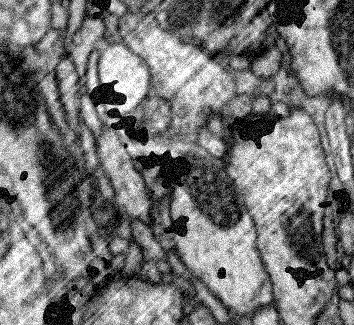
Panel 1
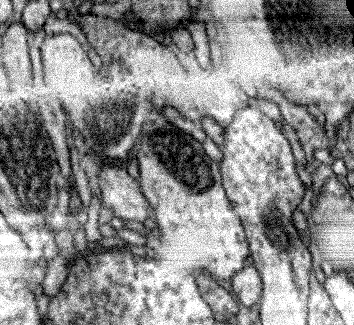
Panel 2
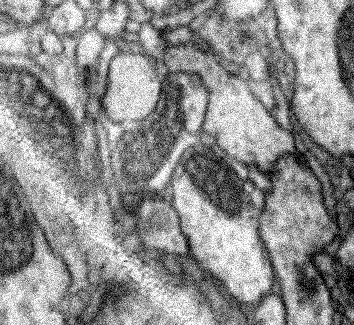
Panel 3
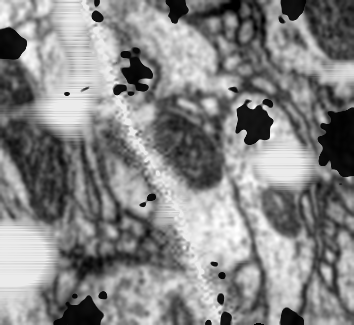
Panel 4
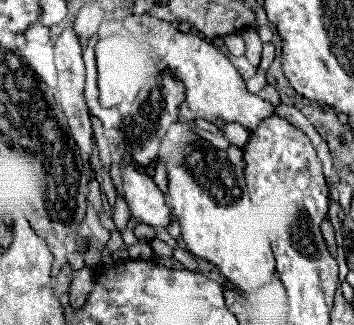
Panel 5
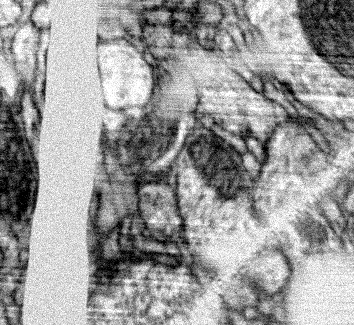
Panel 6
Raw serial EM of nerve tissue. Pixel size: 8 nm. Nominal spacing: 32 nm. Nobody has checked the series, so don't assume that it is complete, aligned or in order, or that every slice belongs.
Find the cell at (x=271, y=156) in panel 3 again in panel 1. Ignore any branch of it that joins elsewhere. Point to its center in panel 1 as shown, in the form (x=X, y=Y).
(x=189, y=77)

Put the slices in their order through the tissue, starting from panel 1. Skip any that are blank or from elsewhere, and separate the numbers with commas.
1, 4, 5, 2, 6, 3

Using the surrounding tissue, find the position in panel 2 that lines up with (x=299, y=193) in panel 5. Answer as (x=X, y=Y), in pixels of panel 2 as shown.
(x=273, y=182)

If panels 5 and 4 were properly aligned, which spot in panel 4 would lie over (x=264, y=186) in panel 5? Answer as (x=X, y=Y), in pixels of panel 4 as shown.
(x=241, y=163)

